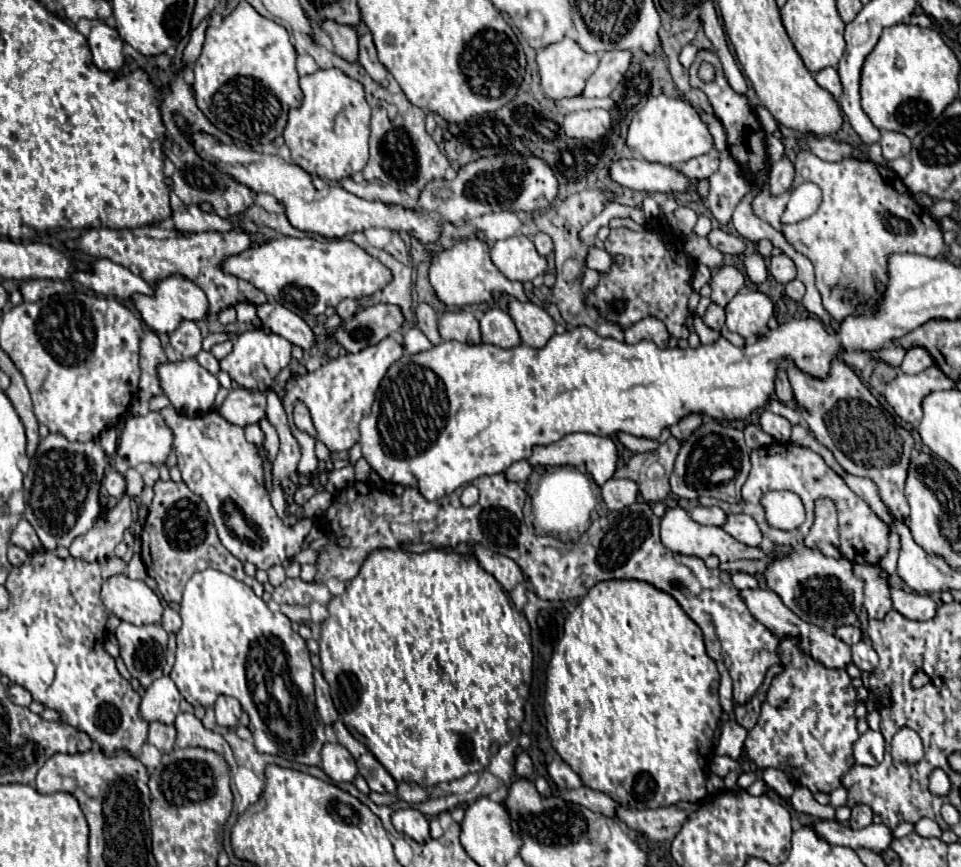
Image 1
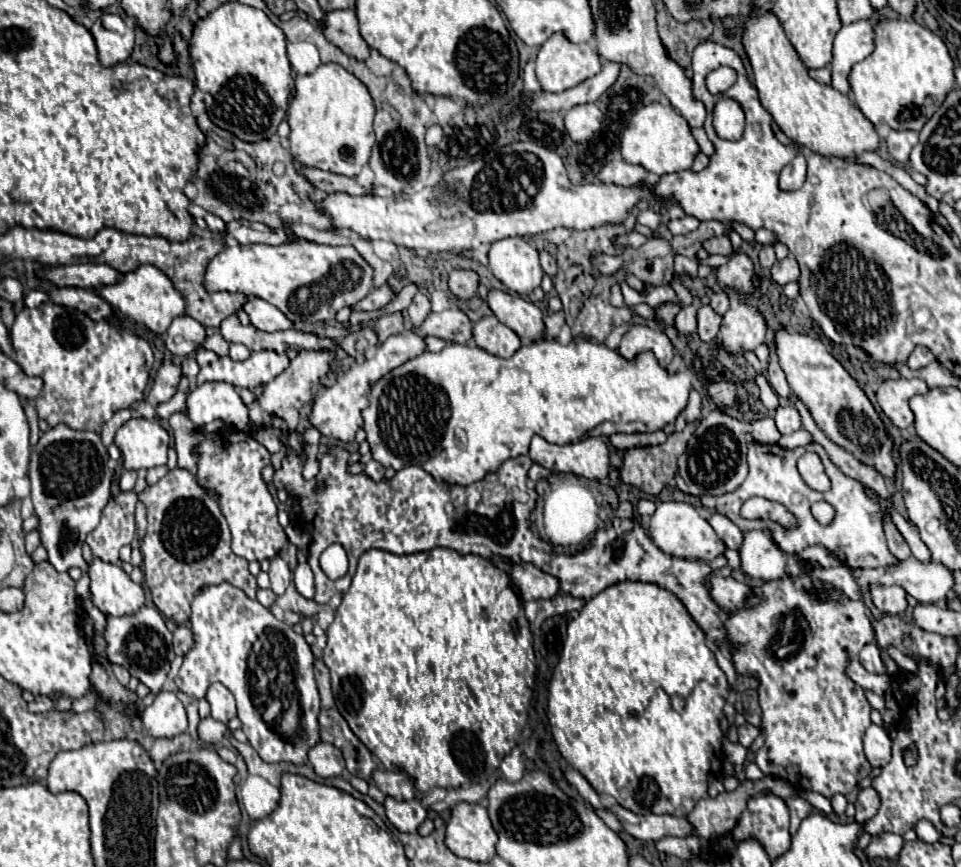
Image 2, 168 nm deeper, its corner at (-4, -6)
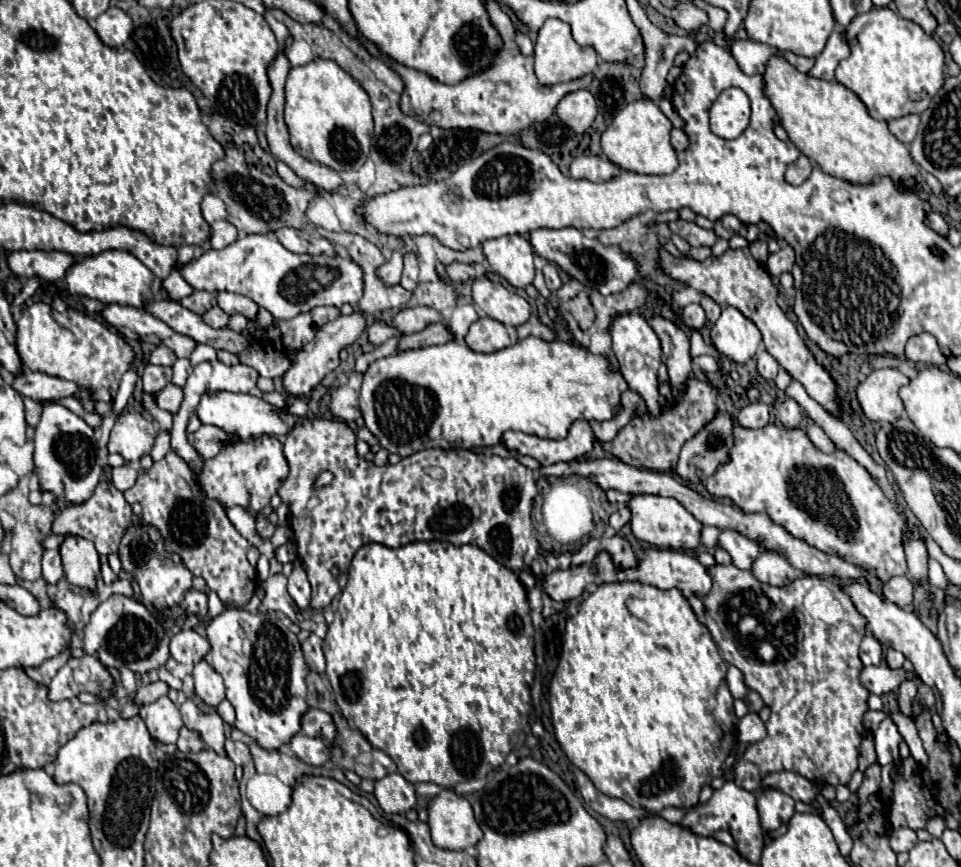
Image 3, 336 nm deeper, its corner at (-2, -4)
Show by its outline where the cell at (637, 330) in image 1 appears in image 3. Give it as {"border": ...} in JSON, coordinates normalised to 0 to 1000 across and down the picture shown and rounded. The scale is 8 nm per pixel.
{"border":[[[666,362],[643,364],[637,371],[635,385],[637,385],[637,404],[645,420],[645,429],[649,434],[649,438],[653,441],[656,450],[662,450],[670,459],[676,482],[685,482],[689,478],[687,457],[685,457],[685,424],[689,420],[689,401],[687,401],[685,388],[681,385],[681,381],[672,371],[672,367]]]}

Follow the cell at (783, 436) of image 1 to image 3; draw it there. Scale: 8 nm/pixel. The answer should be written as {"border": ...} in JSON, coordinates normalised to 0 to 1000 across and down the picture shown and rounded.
{"border":[[[820,459],[810,468],[810,484],[816,494],[832,494],[837,489],[837,480],[828,461]]]}

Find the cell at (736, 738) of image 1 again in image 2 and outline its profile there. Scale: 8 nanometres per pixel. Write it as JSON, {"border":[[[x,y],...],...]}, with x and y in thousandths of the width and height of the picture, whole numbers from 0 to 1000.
{"border":[[[772,835],[770,840],[768,840],[768,849],[770,849],[770,858],[774,860],[774,863],[780,863],[780,858],[787,854],[787,849],[789,849],[789,840],[787,837],[783,837],[783,835]]]}

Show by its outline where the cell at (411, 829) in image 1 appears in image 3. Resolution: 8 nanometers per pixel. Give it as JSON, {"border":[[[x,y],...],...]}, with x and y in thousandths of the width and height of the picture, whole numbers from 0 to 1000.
{"border":[[[404,893],[393,900],[389,918],[402,939],[422,939],[433,930],[433,909],[416,893]]]}

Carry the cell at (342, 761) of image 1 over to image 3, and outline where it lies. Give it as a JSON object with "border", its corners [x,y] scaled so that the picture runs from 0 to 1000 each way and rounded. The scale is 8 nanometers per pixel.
{"border":[[[308,847],[302,854],[302,865],[316,877],[318,881],[325,884],[337,884],[343,877],[343,863],[333,854],[333,851],[320,851],[316,847]]]}

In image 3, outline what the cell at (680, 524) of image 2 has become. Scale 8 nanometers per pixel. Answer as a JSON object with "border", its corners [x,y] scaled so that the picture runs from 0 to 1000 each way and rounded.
{"border":[[[660,572],[656,577],[658,588],[658,614],[664,623],[670,623],[674,627],[681,627],[683,632],[697,632],[697,634],[724,634],[728,632],[728,614],[733,609],[730,602],[726,602],[712,584],[701,574],[691,572]]]}

